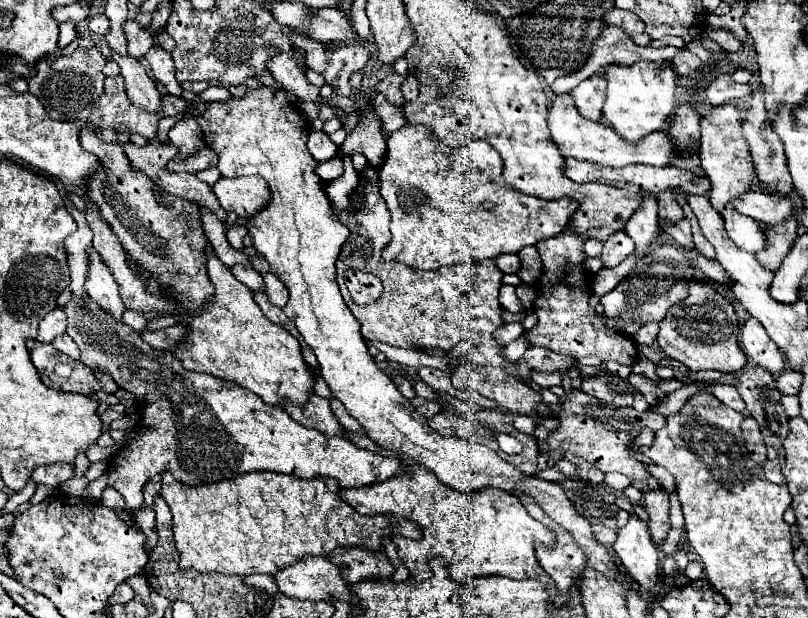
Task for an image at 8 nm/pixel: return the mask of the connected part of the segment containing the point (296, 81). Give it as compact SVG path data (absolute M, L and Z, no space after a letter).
M295 48L289 52L277 52L269 62L267 62L267 70L271 72L273 80L281 84L281 88L285 92L295 94L297 98L301 98L303 102L319 102L319 88L313 86L307 76L305 76L305 64L303 62L295 62Z

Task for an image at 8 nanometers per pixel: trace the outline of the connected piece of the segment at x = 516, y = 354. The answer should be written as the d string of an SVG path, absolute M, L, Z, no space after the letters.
M521 336L519 340L503 346L503 358L509 358L511 362L517 362L517 358L521 358L525 350L527 350L527 342L525 342L525 338Z

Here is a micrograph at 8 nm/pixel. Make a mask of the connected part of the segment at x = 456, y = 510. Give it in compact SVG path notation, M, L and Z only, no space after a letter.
M347 430L343 438L365 450L381 452L381 456L399 456L401 462L405 462L405 470L409 470L409 474L397 474L397 478L387 478L385 482L375 482L373 486L343 488L341 500L345 500L359 514L401 514L421 526L421 540L407 540L402 536L393 538L399 558L405 562L409 572L417 576L417 580L429 578L427 556L441 556L449 558L449 576L459 584L489 574L517 580L539 578L547 584L553 582L537 561L533 546L537 540L545 546L553 546L555 534L541 522L533 520L525 506L519 502L519 498L497 488L485 488L475 492L453 490L441 484L435 474L421 468L417 460L407 458L407 454L397 454L393 450L389 452L371 438L359 436L351 430Z

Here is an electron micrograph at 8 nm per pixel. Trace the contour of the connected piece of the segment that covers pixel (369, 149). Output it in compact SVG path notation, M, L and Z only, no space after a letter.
M367 112L365 116L361 116L355 130L339 146L339 156L343 158L343 154L351 156L355 152L361 152L371 166L379 168L385 160L385 142L387 138L381 130L381 120L375 112Z

